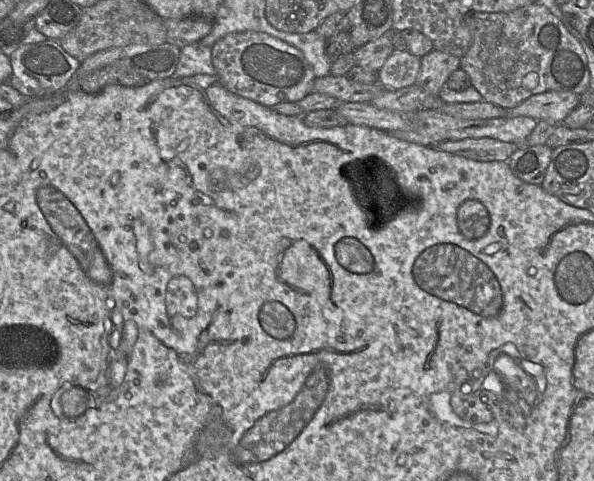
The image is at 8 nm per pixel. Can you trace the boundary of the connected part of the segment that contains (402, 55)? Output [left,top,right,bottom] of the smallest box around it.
[378,51,421,91]

